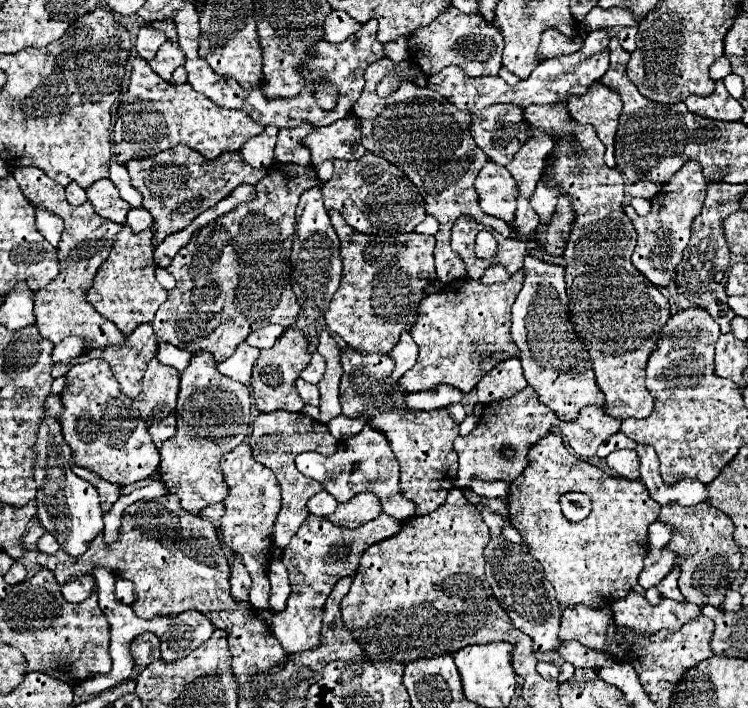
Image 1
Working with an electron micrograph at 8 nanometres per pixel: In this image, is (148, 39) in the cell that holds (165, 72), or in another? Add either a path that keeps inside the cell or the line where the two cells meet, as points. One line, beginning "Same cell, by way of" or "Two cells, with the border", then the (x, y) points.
Two cells, with the border (150, 63), (156, 57), (158, 48), (167, 39)

